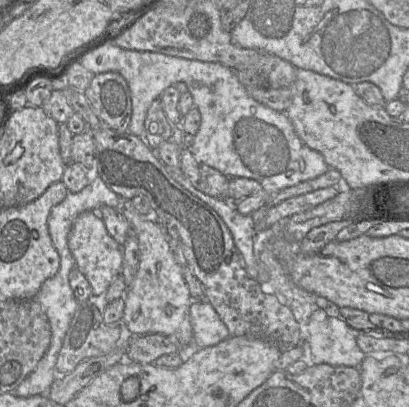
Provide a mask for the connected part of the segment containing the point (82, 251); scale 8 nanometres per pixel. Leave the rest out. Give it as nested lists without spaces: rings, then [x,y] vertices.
[[[84,211],[73,222],[68,234],[68,247],[75,259],[75,267],[89,281],[95,299],[102,299],[112,281],[121,274],[122,246],[108,233],[97,211]]]

